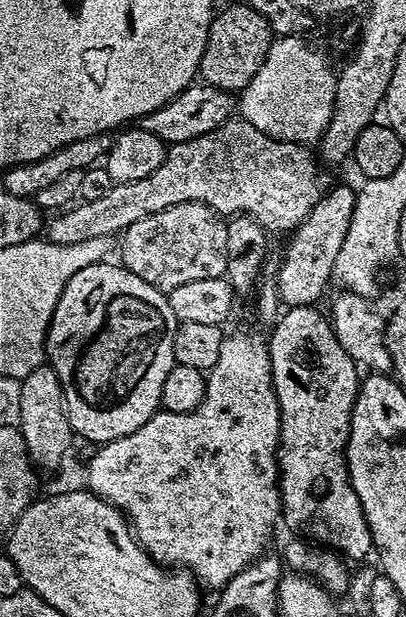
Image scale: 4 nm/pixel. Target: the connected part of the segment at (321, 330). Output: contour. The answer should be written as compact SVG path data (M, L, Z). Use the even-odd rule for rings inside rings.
M308 304L298 308L286 307L285 313L282 311L276 317L278 320L273 333L267 336L273 389L281 411L281 443L277 449L281 520L287 527L297 531L294 533L332 548L350 561L361 562L366 559L364 556L368 552L374 551L373 539L363 514L363 506L359 502L359 494L355 494L349 481L349 466L345 458L345 449L349 446L349 423L359 387L359 368L347 350L339 346L339 338L335 338L332 323L326 313L322 309L321 313L319 309Z

